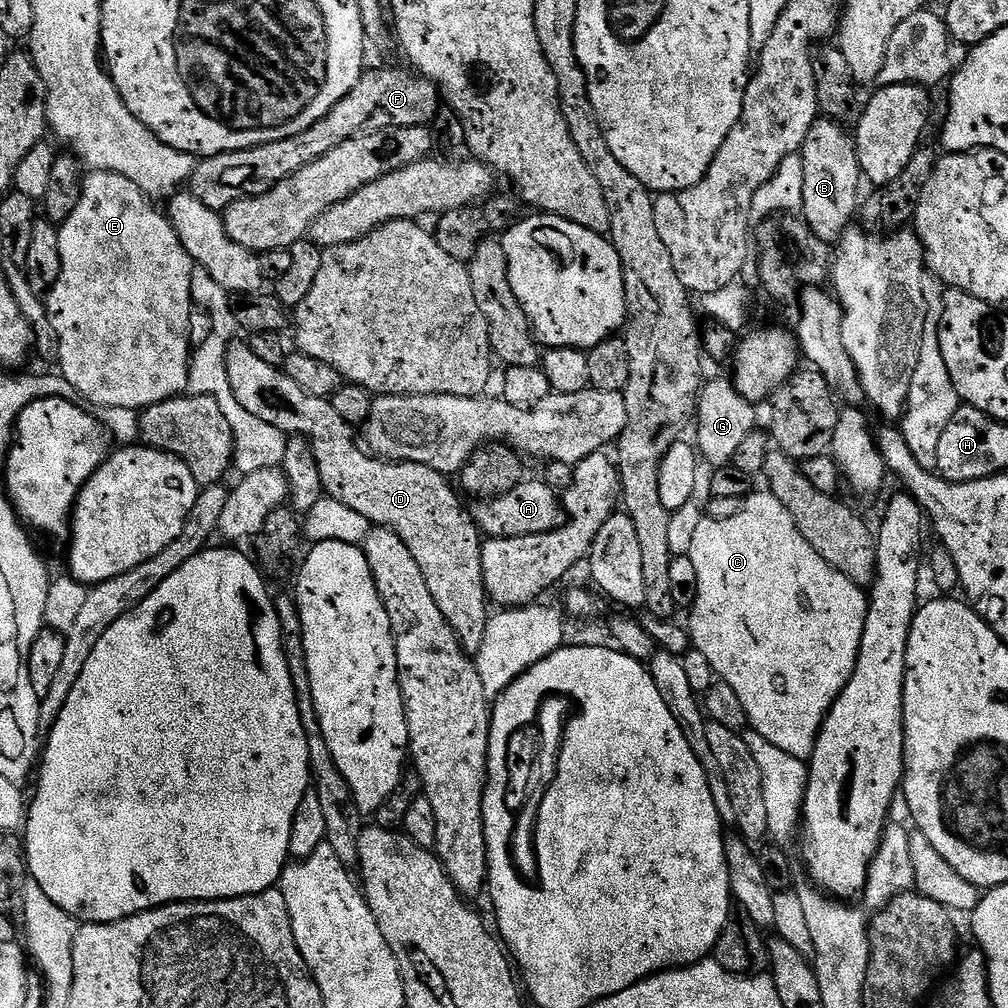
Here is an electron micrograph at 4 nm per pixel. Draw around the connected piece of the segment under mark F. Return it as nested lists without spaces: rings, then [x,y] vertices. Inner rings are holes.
[[[376,68],[364,75],[340,102],[318,122],[300,134],[282,138],[278,142],[266,142],[253,148],[237,152],[223,152],[217,156],[205,156],[192,172],[190,191],[206,206],[223,210],[247,196],[259,196],[262,186],[282,182],[290,174],[302,170],[334,146],[342,146],[355,136],[385,132],[387,128],[419,128],[430,124],[430,120],[442,112],[440,90],[415,71],[403,72],[400,68]],[[264,184],[264,185],[260,185]]]

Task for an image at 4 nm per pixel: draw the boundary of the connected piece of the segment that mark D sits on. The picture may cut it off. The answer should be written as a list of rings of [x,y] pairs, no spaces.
[[[236,338],[229,344],[226,374],[230,374],[234,398],[238,398],[239,404],[254,414],[254,418],[270,422],[270,426],[285,434],[308,439],[312,444],[314,467],[322,474],[327,499],[358,510],[369,525],[394,530],[394,534],[406,542],[410,554],[414,554],[414,562],[418,562],[418,570],[422,570],[422,578],[426,578],[430,595],[438,610],[442,610],[442,618],[450,622],[465,652],[475,654],[478,646],[482,646],[482,634],[486,634],[490,615],[482,578],[482,533],[471,511],[460,505],[457,489],[448,485],[449,477],[430,470],[425,464],[389,462],[369,454],[358,439],[357,429],[334,410],[331,399],[308,394],[287,376],[283,367],[275,368],[270,362],[262,362],[262,358],[250,350],[247,339]]]

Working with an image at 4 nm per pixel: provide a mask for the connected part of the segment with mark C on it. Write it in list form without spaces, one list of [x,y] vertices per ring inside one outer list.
[[[767,490],[755,492],[753,491],[741,503],[736,516],[721,520],[706,518],[702,522],[698,522],[698,530],[694,533],[694,542],[687,555],[694,562],[694,570],[698,574],[698,594],[690,609],[692,617],[688,620],[688,628],[686,624],[686,632],[688,630],[692,635],[691,647],[701,651],[710,662],[715,675],[721,681],[728,683],[731,689],[738,694],[751,731],[762,734],[762,738],[766,738],[766,742],[770,742],[774,746],[778,746],[778,750],[786,750],[786,754],[808,762],[812,759],[812,751],[816,745],[820,728],[828,717],[833,702],[840,697],[841,690],[846,686],[846,682],[850,682],[856,669],[864,619],[868,613],[869,597],[861,585],[852,582],[846,574],[834,570],[834,566],[830,566],[830,562],[826,562],[826,558],[822,558],[822,554],[818,554],[818,550],[814,550],[814,546],[810,546],[810,542],[806,542],[806,538],[802,538],[798,526],[794,526],[794,518],[790,518],[786,506],[782,506],[782,502],[778,502],[778,498],[774,498]]]

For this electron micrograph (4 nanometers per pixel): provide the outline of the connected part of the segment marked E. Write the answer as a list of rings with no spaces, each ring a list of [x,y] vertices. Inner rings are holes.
[[[89,171],[83,177],[80,186],[80,201],[78,206],[74,206],[74,214],[70,214],[70,218],[66,218],[66,222],[59,225],[58,250],[62,254],[62,274],[58,274],[58,282],[54,282],[54,286],[46,294],[48,317],[54,330],[58,330],[58,342],[60,343],[58,372],[59,375],[66,378],[66,382],[70,382],[70,386],[74,386],[76,395],[81,401],[89,400],[89,402],[84,402],[89,405],[96,404],[97,409],[126,406],[143,410],[158,402],[168,400],[171,396],[181,395],[188,386],[190,345],[193,343],[191,336],[192,307],[194,307],[190,282],[194,265],[190,254],[186,254],[186,250],[167,215],[161,209],[159,212],[152,204],[155,203],[150,197],[142,190],[138,190],[138,186],[134,186],[134,182],[122,178],[122,174]]]

